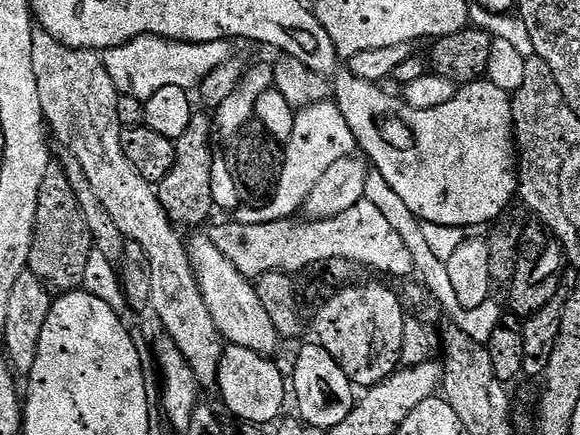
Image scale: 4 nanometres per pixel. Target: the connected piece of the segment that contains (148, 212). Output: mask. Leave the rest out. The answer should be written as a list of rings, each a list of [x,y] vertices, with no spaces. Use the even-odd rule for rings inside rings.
[[[37,30],[33,33],[31,46],[31,62],[35,62],[35,82],[39,82],[39,102],[43,106],[46,125],[51,129],[51,136],[62,145],[64,151],[70,152],[83,166],[83,174],[87,174],[87,182],[91,182],[91,190],[103,201],[107,214],[115,218],[115,226],[123,230],[126,240],[139,242],[143,246],[143,254],[147,254],[147,262],[151,266],[151,298],[149,308],[161,319],[161,324],[169,334],[168,339],[185,355],[191,366],[198,385],[202,389],[216,389],[219,378],[219,364],[223,351],[223,337],[215,326],[215,318],[211,318],[211,310],[207,310],[207,302],[203,302],[201,287],[197,284],[197,275],[193,272],[191,258],[186,241],[181,241],[182,233],[178,225],[169,219],[157,197],[157,189],[148,184],[127,162],[127,154],[123,154],[121,133],[123,127],[116,114],[116,102],[119,97],[115,82],[111,82],[111,74],[107,74],[102,53],[87,48],[68,48],[51,34]]]

